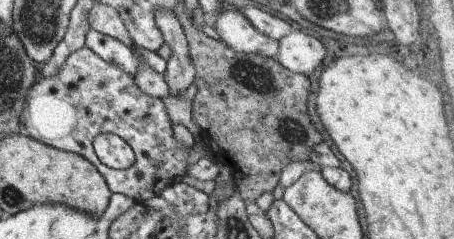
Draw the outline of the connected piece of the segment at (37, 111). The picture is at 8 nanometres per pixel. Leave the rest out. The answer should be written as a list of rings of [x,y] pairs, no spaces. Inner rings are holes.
[[[86,45],[74,51],[54,76],[42,78],[30,87],[26,108],[21,113],[24,130],[48,146],[73,152],[88,159],[104,177],[107,187],[113,194],[123,194],[137,202],[147,201],[161,195],[170,184],[181,181],[187,172],[187,157],[191,149],[173,137],[172,123],[161,98],[144,94],[131,74],[125,73],[118,65],[111,65],[101,59]],[[99,134],[115,134],[124,139],[134,153],[132,166],[124,170],[114,170],[103,165],[95,153],[92,142]]]

